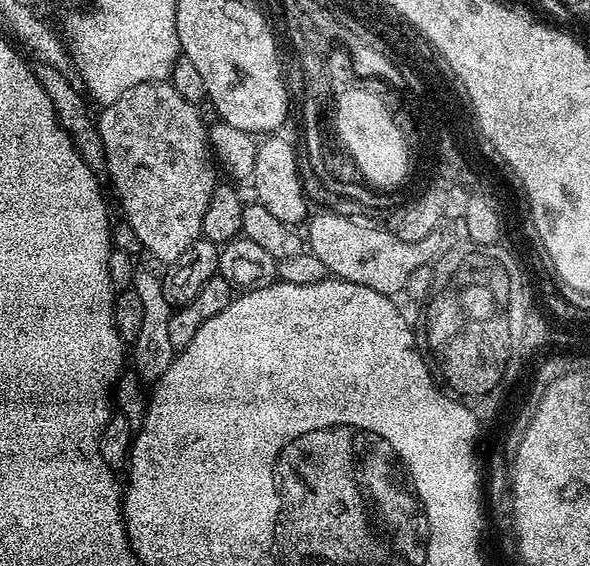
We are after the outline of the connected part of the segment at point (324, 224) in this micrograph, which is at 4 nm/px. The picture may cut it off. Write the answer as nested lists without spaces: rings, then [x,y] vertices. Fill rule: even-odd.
[[[323,210],[315,214],[306,220],[307,251],[313,252],[335,279],[370,286],[370,290],[378,290],[378,294],[383,296],[395,297],[403,293],[410,273],[418,270],[418,266],[432,264],[442,251],[439,231],[422,238],[422,242],[402,242],[387,227],[367,228],[367,223],[357,222],[350,216]]]

